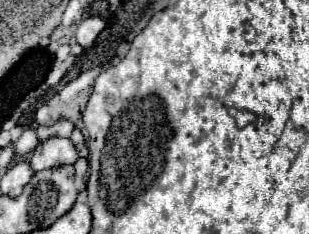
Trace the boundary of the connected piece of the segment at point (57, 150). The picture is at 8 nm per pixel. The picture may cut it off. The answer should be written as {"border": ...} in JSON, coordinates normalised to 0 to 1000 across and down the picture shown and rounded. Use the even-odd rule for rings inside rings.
{"border":[[[165,590],[107,641],[107,658],[94,667],[94,709],[107,735],[133,735],[184,709],[243,701],[243,684],[249,684],[249,641],[230,615],[230,598]]]}

